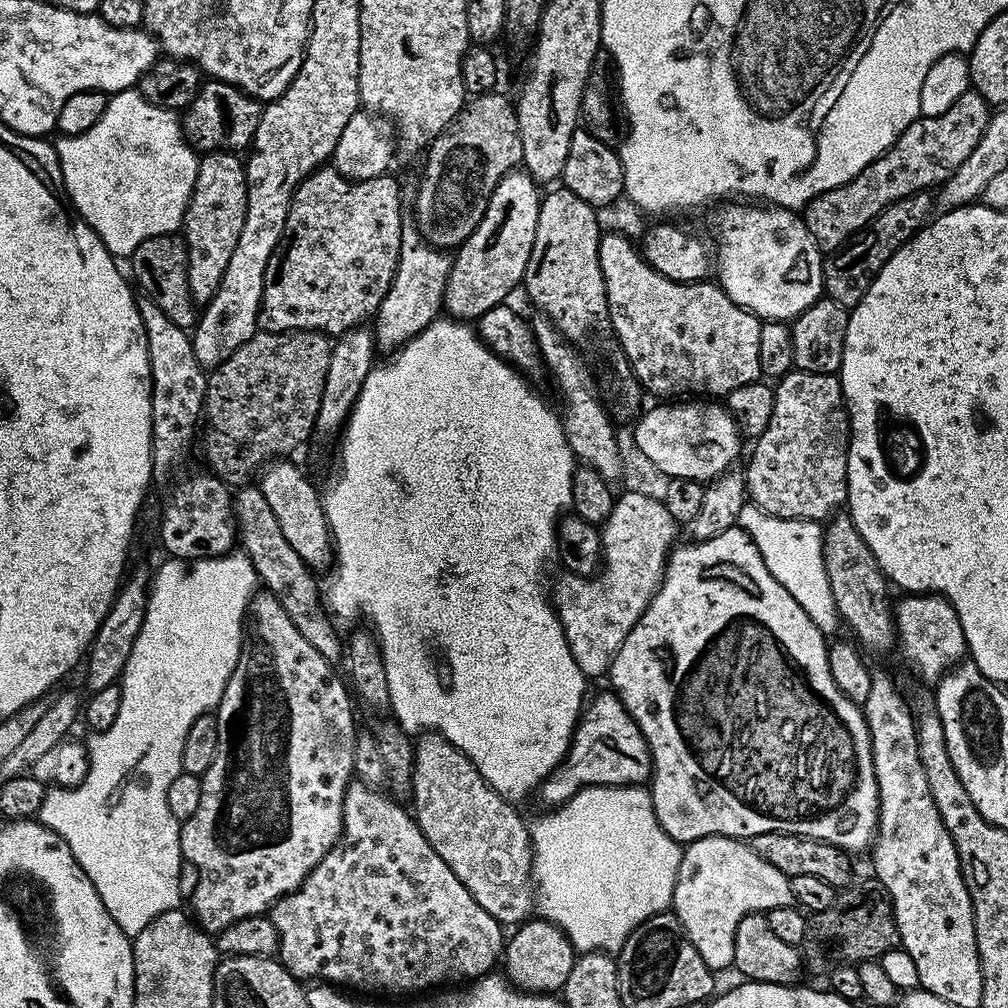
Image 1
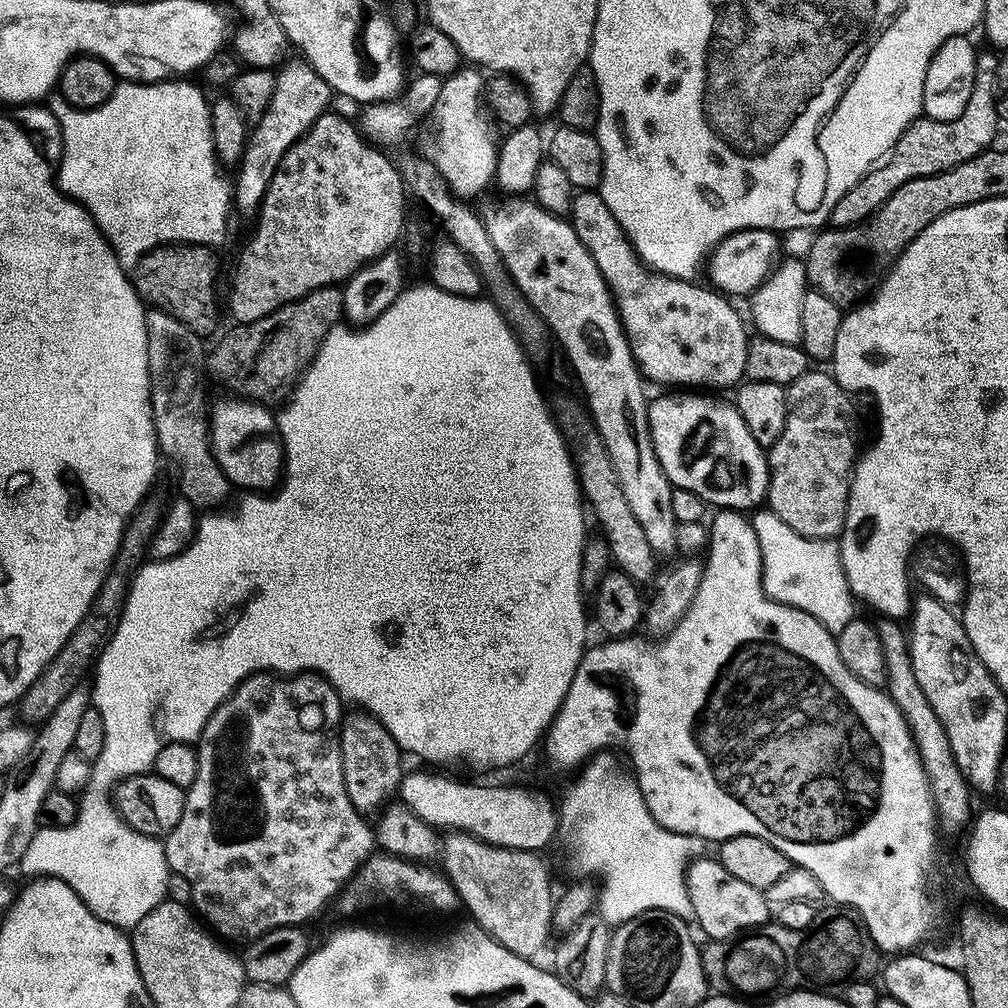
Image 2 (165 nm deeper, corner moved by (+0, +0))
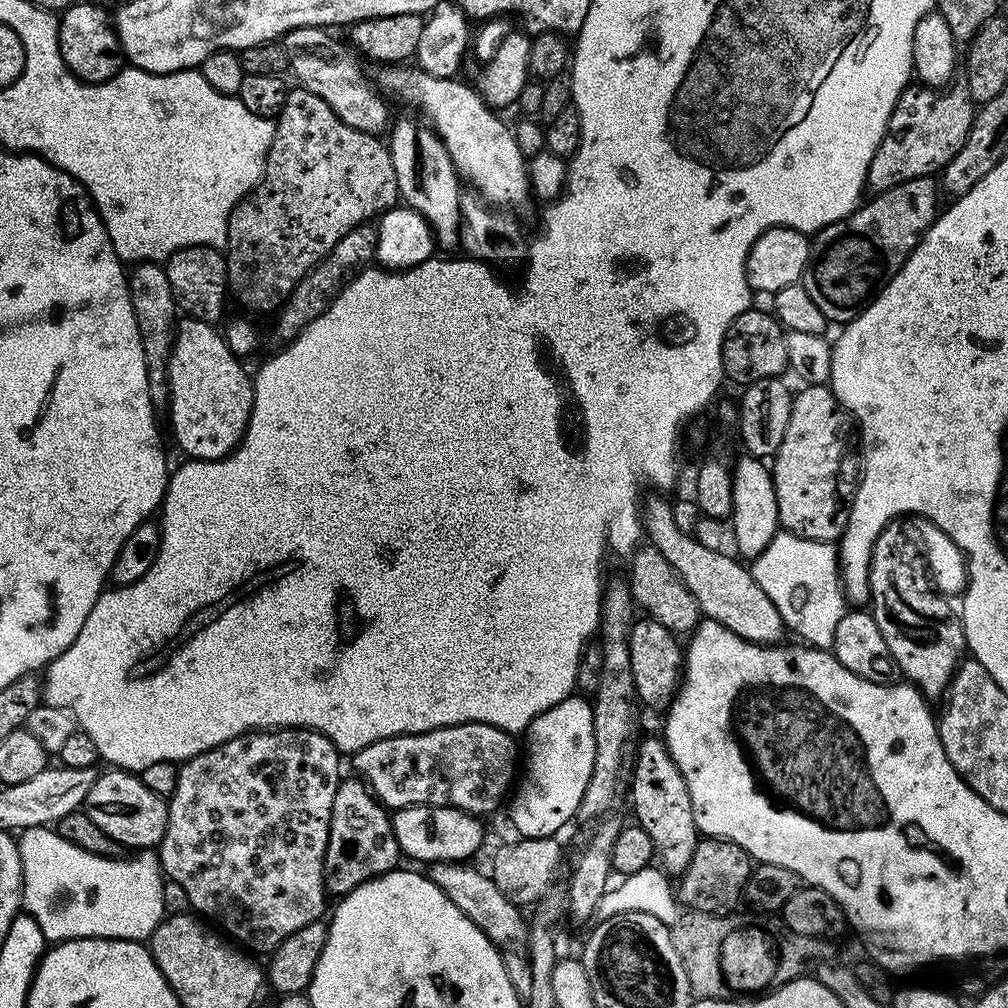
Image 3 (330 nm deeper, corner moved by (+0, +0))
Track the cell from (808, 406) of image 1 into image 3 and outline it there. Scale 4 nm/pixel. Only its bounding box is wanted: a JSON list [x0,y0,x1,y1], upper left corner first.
[770,384,848,544]

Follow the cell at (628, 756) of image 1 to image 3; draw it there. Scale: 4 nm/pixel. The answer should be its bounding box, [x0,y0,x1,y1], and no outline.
[391,804,484,866]

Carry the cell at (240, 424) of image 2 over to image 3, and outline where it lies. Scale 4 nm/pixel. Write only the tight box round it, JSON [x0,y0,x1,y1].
[166,318,254,460]

